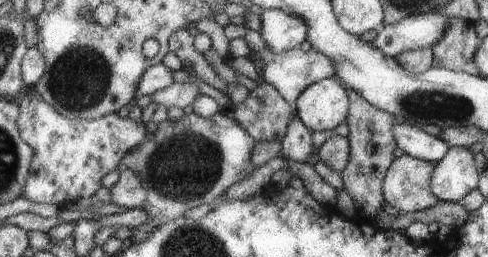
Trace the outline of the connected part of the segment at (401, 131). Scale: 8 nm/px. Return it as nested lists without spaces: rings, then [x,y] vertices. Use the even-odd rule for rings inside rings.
[[[401,122],[392,124],[393,138],[397,147],[409,156],[431,162],[439,162],[450,147],[441,138],[425,133],[418,125]]]

